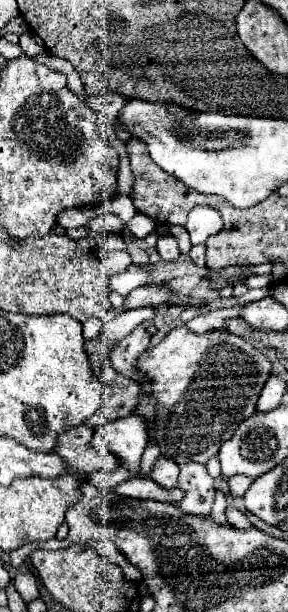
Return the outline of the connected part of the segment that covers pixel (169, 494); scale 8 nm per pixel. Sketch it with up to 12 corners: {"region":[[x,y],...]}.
{"region":[[152,478],[118,484],[120,496],[178,504],[180,488],[160,488]]}

